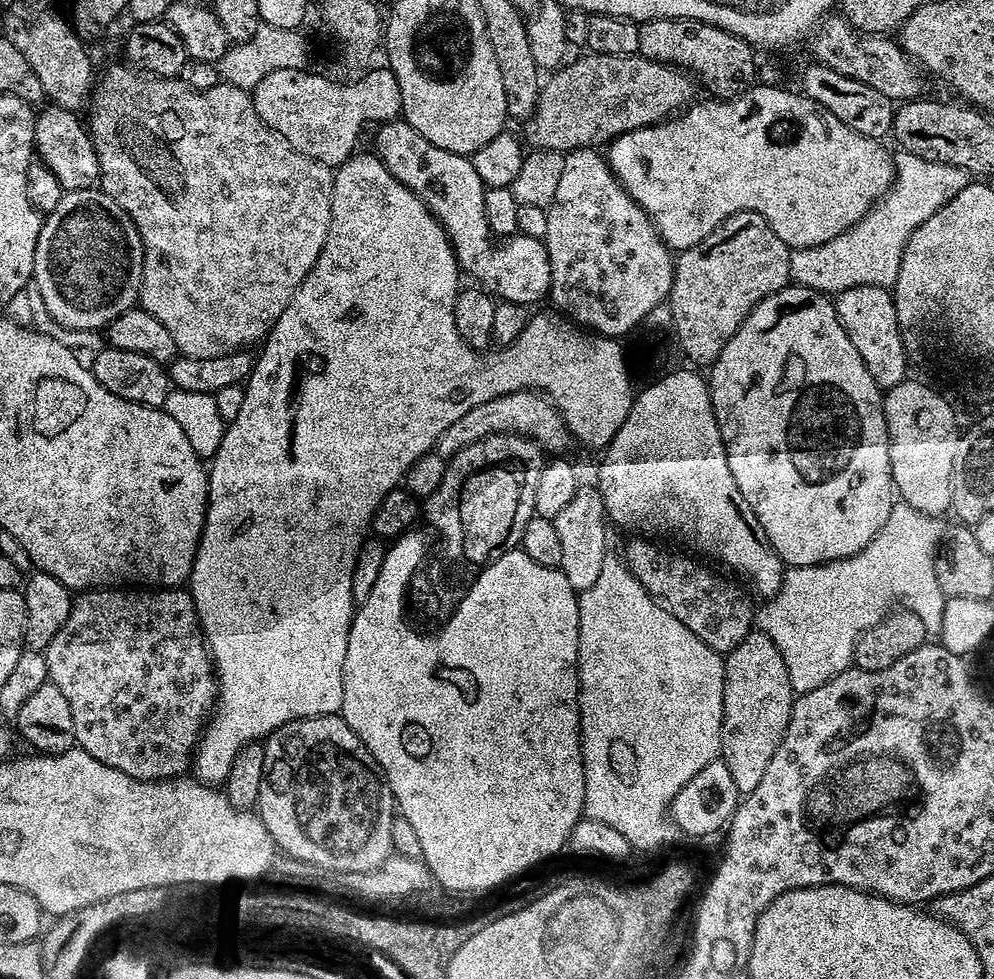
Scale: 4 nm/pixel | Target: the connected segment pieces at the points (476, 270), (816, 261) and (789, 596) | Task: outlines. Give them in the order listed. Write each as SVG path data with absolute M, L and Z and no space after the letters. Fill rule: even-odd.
M406 122L385 124L379 131L375 151L380 161L444 227L461 269L467 275L469 272L477 285L483 286L505 305L531 306L547 301L552 291L552 256L548 253L547 243L530 236L508 238L503 242L494 239L488 221L489 189L478 176L473 161L434 146L434 142L422 138L422 134Z
M901 151L899 155L894 160L895 184L863 222L828 244L793 251L792 278L799 287L825 294L855 288L895 289L912 236L970 183L969 172L961 168L926 162L913 152Z
M897 506L892 510L892 516L887 522L887 526L881 530L880 535L865 552L860 552L857 556L852 556L848 560L835 560L833 564L819 564L813 568L794 568L787 573L784 582L784 588L781 590L780 595L775 597L771 601L772 604L764 612L764 617L759 617L758 628L759 631L764 632L774 642L775 646L778 646L778 650L781 651L782 657L784 657L786 666L790 672L790 682L793 683L793 690L796 694L803 694L806 692L813 692L818 690L822 686L826 686L832 681L835 676L841 676L844 672L849 671L853 667L856 659L856 647L860 641L860 637L865 632L869 632L874 626L878 626L886 619L889 614L896 609L903 606L909 612L916 612L922 618L926 630L929 634L936 634L944 627L944 606L946 603L946 597L944 591L940 589L940 583L938 582L938 574L936 573L936 558L942 548L942 536L940 540L940 524L939 519L922 514L918 510L909 508L907 506Z

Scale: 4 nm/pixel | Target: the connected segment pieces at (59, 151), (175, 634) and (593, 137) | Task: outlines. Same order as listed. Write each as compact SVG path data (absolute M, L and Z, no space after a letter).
M55 106L45 107L39 113L36 121L36 143L34 145L35 151L44 159L46 167L52 171L52 176L58 183L64 187L65 193L81 192L82 190L93 190L101 183L101 170L99 162L99 154L96 152L95 142L92 140L92 134L87 123L84 124L77 113L70 110L58 108Z
M89 590L75 601L70 618L66 622L66 626L54 638L54 642L48 647L46 657L49 664L48 679L56 685L58 690L62 690L62 694L66 694L66 702L70 702L70 710L74 716L75 734L79 747L85 752L96 758L103 765L110 766L114 770L118 770L122 774L126 774L132 780L142 780L145 782L163 782L165 780L175 780L183 777L184 772L193 767L194 753L197 751L198 745L203 737L206 725L209 723L210 717L215 713L218 707L218 673L214 667L214 661L210 655L210 649L204 639L204 633L200 626L200 616L196 613L196 601L193 600L191 591L188 590Z
M588 54L585 60L569 66L540 90L540 101L532 119L527 121L528 140L533 149L542 152L582 152L600 150L611 145L619 136L641 132L643 128L654 128L669 118L683 113L697 99L696 84L683 68L647 60L645 56L597 56Z

